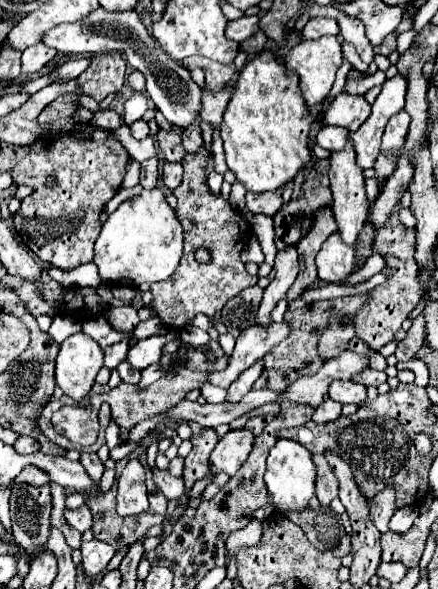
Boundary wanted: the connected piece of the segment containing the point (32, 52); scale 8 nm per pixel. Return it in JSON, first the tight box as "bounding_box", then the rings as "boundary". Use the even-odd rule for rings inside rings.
{"bounding_box":[22,42,56,74],"boundary":[[[38,42],[36,46],[30,46],[28,50],[22,52],[22,74],[34,74],[40,68],[44,68],[52,58],[56,56],[56,50],[44,46],[42,42]]]}

